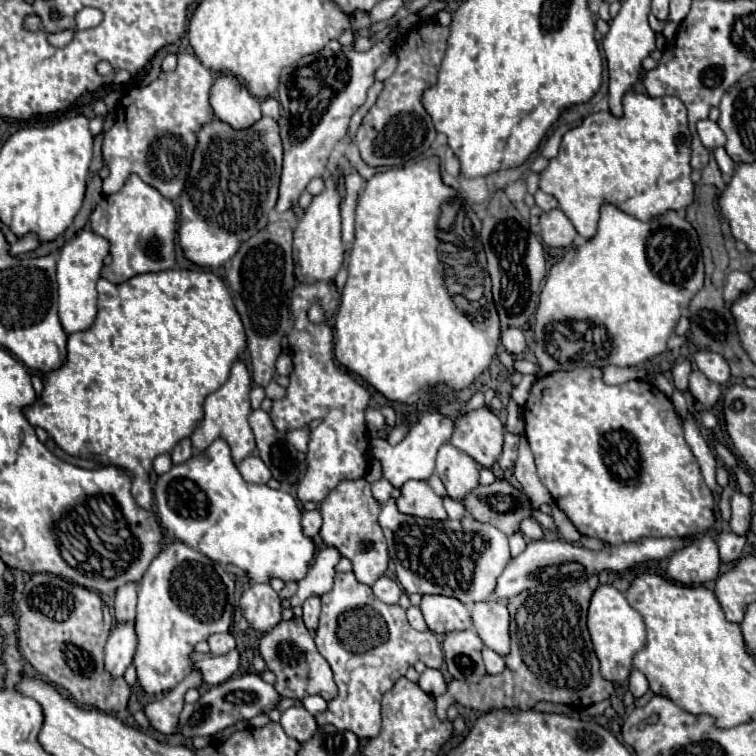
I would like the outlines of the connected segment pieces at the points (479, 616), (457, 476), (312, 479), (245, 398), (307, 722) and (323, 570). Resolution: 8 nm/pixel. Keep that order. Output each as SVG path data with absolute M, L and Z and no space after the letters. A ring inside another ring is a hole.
M493 599L473 603L471 619L481 641L499 655L509 653L509 613L507 605Z
M451 443L439 447L435 471L441 477L451 499L465 497L479 485L479 465L475 463L475 459L471 459L467 453L459 451Z
M333 281L319 283L297 283L291 295L291 311L295 317L289 333L293 373L287 387L287 395L281 401L273 401L271 421L279 433L309 427L309 449L307 449L307 473L297 487L301 503L321 503L331 489L343 479L359 479L367 471L369 463L369 431L365 425L365 411L369 407L369 391L355 381L353 375L333 359L333 327L329 325L331 315L339 307L339 293ZM319 303L325 311L321 323L311 323L307 311Z
M235 361L235 365L231 367L231 375L229 375L227 383L221 385L211 395L207 395L207 399L203 403L203 419L199 421L199 425L195 427L195 431L191 435L193 447L197 451L207 449L217 437L223 437L229 443L229 447L231 447L235 463L239 463L247 455L255 453L255 437L253 437L253 431L249 427L249 421L247 421L247 417L251 413L249 401L249 392L252 387L251 382L251 375L247 371L247 365L243 361Z
M289 707L281 713L281 727L291 739L297 739L299 743L313 737L317 723L311 713L307 713L303 707Z
M323 547L317 551L313 559L313 567L309 567L307 575L299 581L297 593L291 597L291 607L302 606L307 597L311 595L323 595L331 591L333 577L335 577L335 565L339 563L341 555L335 551L335 547Z

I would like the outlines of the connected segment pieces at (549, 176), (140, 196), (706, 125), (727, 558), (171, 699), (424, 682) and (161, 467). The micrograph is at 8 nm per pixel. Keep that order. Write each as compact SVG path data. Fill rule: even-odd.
M627 91L623 117L615 117L611 111L589 113L581 125L563 135L559 155L541 173L539 187L557 197L561 211L571 219L577 233L591 239L603 203L613 203L641 221L659 217L669 209L685 209L693 201L689 159L691 133L683 101L671 95L649 97Z
M129 175L121 191L107 195L89 217L91 229L107 237L111 243L113 263L103 269L103 277L111 283L123 283L139 273L165 271L175 265L175 231L177 211L169 199L163 199L155 187L143 183L139 175Z
M703 119L697 123L697 131L699 131L699 137L701 137L701 143L707 147L707 149L715 149L715 147L721 147L725 145L725 133L721 131L721 127L711 121L711 119Z
M721 531L717 535L717 543L719 543L719 555L721 555L721 561L725 563L733 563L741 557L741 551L747 543L747 535L735 535L735 533L727 533L727 531Z
M191 673L185 681L181 681L175 689L171 689L169 693L165 693L163 699L151 701L143 707L143 713L147 715L149 723L153 729L157 729L159 733L173 733L179 721L179 713L183 709L183 695L189 687L197 687L201 685L199 673Z
M425 669L419 679L419 687L429 695L441 695L447 689L447 683L439 669Z
M163 453L163 455L155 457L155 461L153 461L153 471L155 471L157 475L161 475L161 473L165 473L165 471L169 471L169 469L171 469L171 455L169 455L169 453Z

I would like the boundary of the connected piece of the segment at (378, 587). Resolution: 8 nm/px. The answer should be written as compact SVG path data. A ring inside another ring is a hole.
M383 575L383 579L377 579L377 581L375 581L373 593L375 593L375 597L377 597L379 601L391 605L391 603L397 603L397 601L399 601L401 589L399 589L399 585L397 585L391 577Z

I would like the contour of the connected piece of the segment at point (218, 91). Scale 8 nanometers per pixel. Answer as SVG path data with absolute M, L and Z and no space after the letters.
M217 73L211 87L211 107L215 115L235 129L245 129L261 117L259 99L229 73Z

